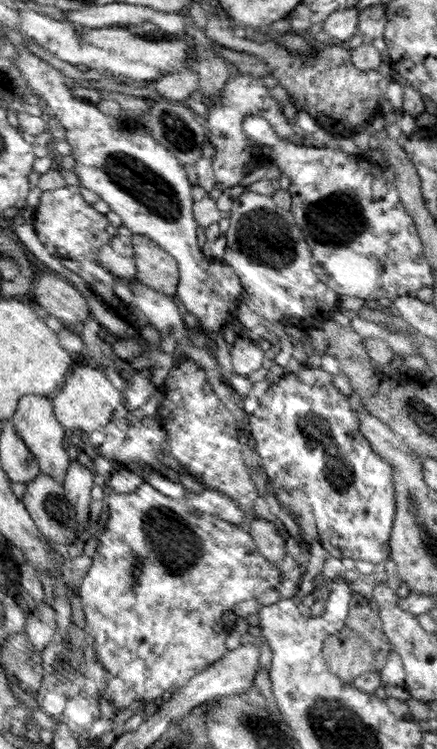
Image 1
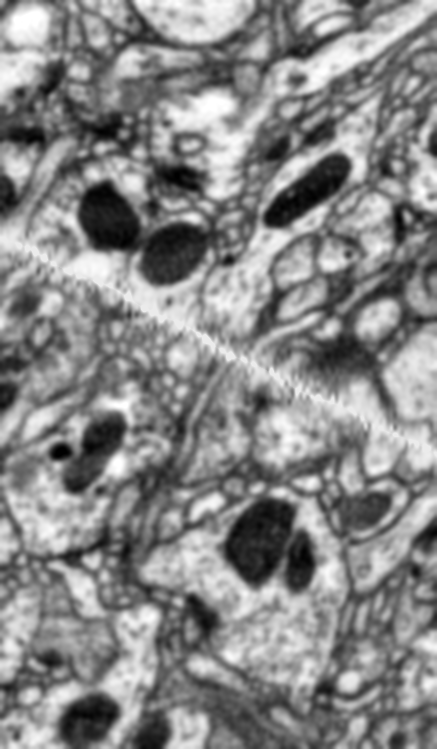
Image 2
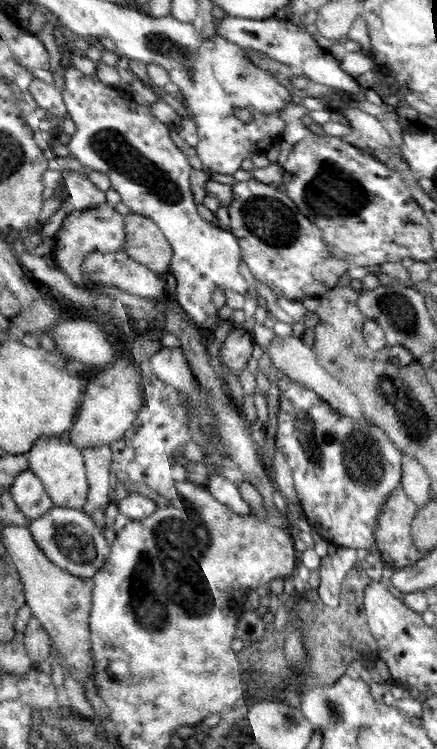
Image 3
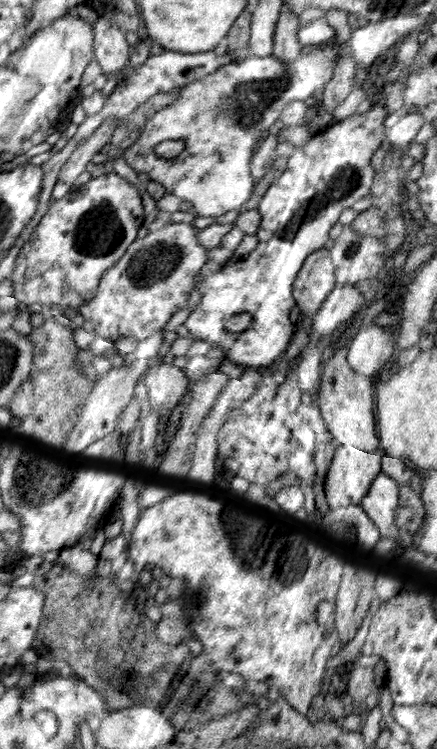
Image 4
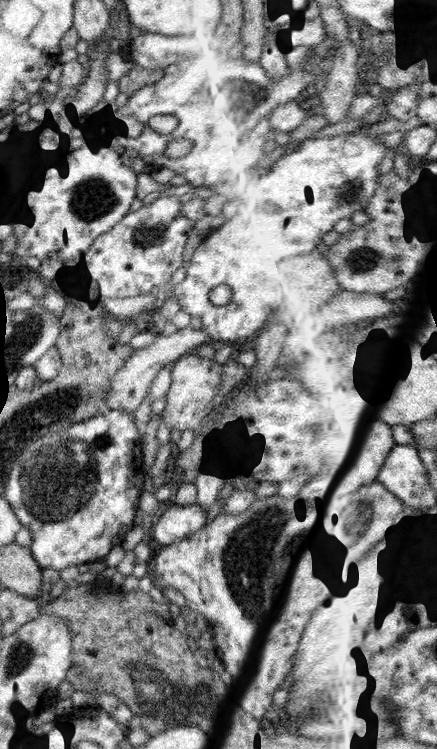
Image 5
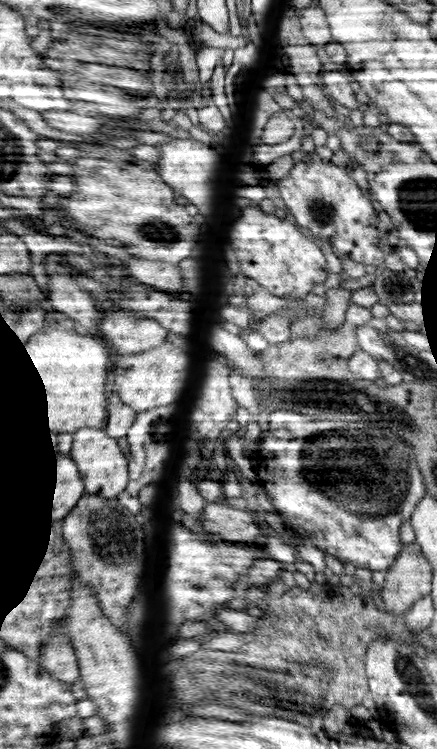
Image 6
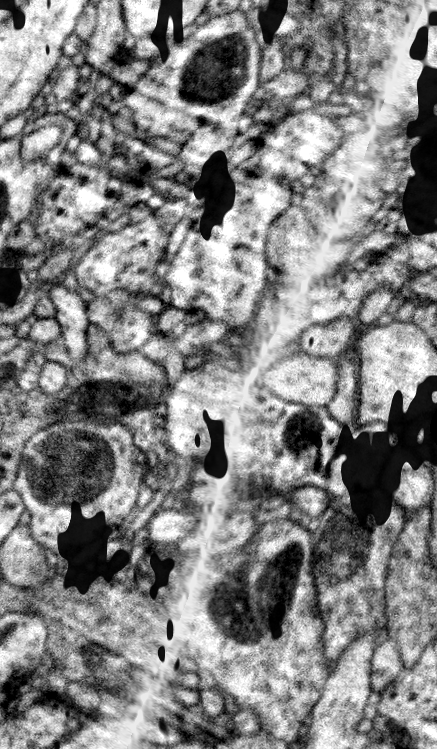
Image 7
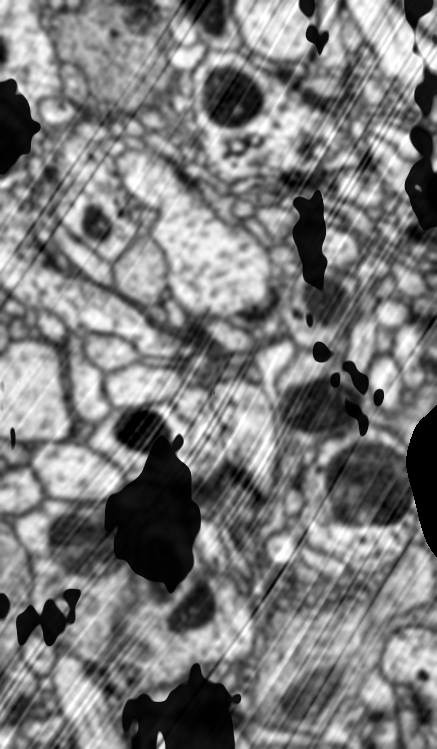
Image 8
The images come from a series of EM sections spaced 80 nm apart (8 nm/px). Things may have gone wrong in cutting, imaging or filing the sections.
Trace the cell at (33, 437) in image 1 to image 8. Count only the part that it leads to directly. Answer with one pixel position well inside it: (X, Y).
(75, 474)

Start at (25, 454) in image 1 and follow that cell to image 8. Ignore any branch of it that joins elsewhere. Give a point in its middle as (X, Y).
(16, 492)

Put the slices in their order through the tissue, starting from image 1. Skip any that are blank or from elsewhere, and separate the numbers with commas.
1, 2, 3, 4, 5, 6, 7, 8

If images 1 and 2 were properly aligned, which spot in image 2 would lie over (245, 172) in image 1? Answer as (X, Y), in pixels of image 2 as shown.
(200, 186)

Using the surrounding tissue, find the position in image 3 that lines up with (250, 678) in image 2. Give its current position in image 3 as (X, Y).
(208, 713)

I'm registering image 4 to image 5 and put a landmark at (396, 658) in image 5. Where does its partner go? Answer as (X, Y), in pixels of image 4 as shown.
(391, 615)

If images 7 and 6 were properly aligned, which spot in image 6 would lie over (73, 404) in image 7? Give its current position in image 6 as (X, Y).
(346, 400)

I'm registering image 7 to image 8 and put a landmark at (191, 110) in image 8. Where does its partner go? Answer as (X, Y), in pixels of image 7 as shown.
(255, 77)

